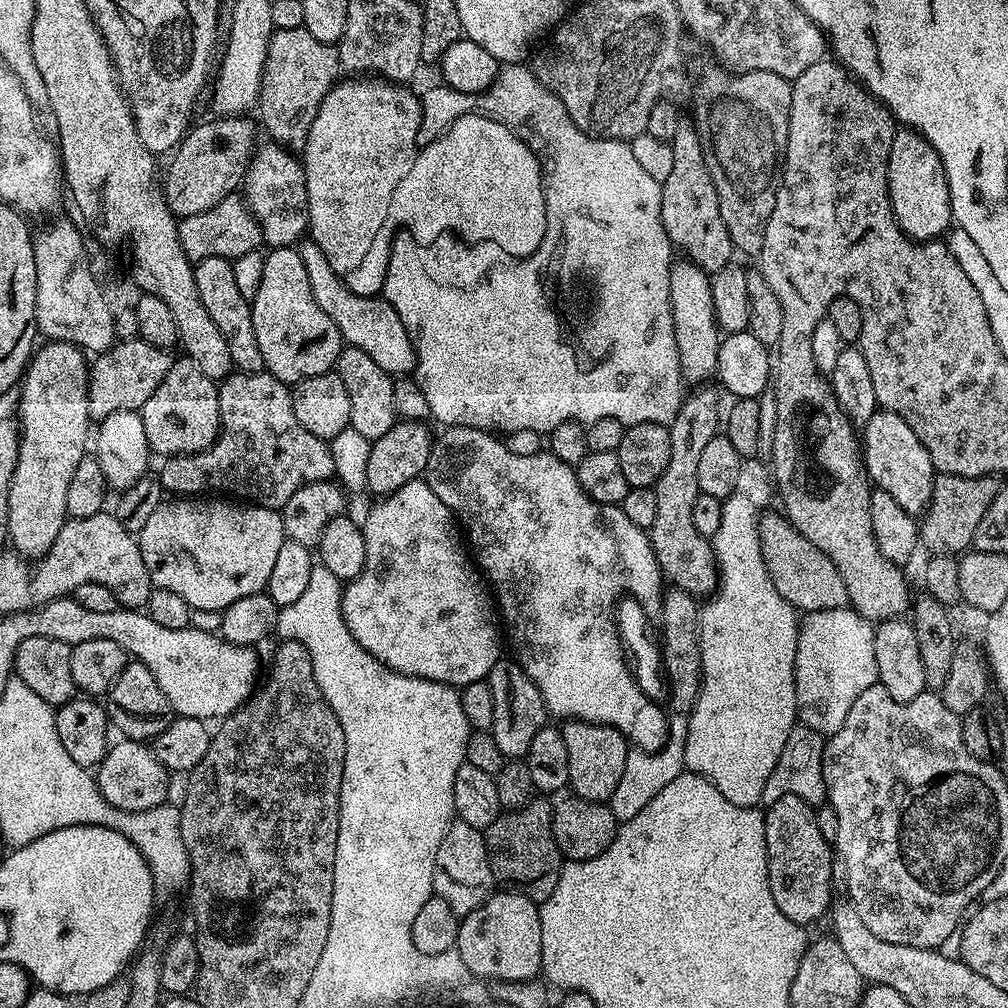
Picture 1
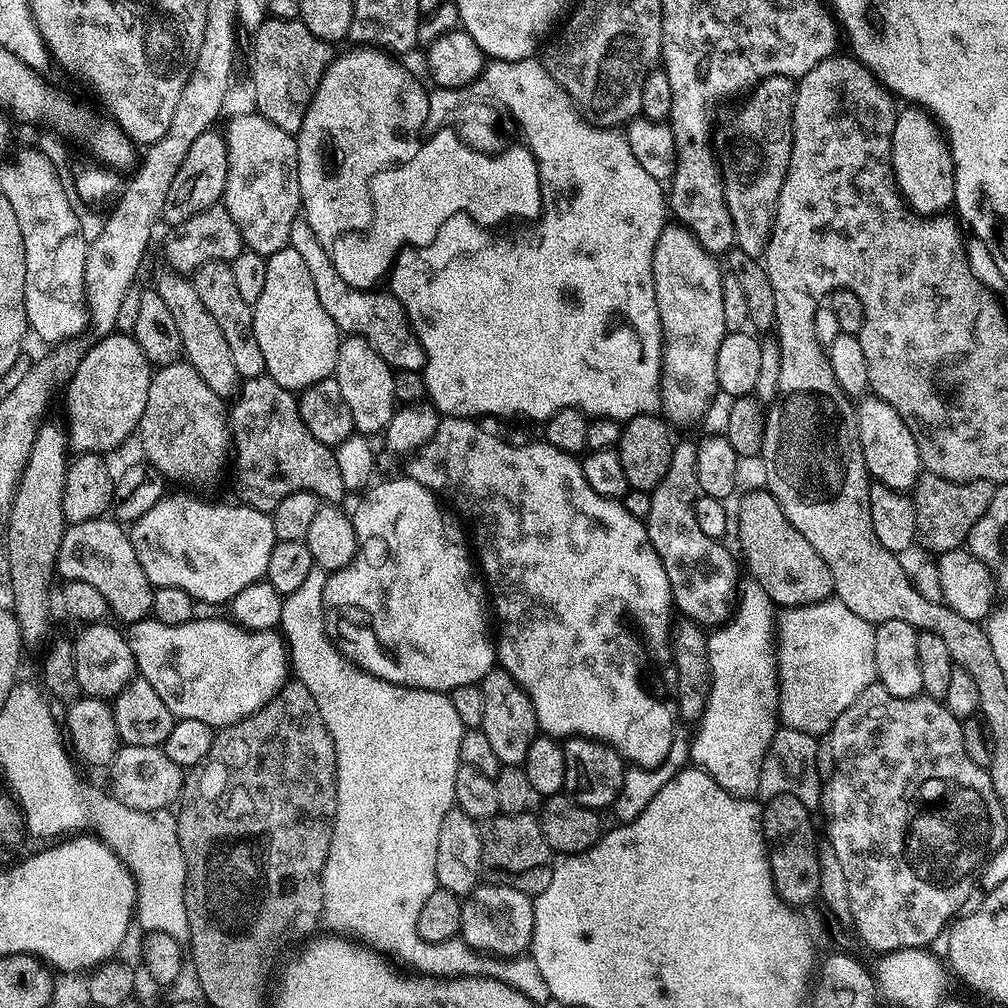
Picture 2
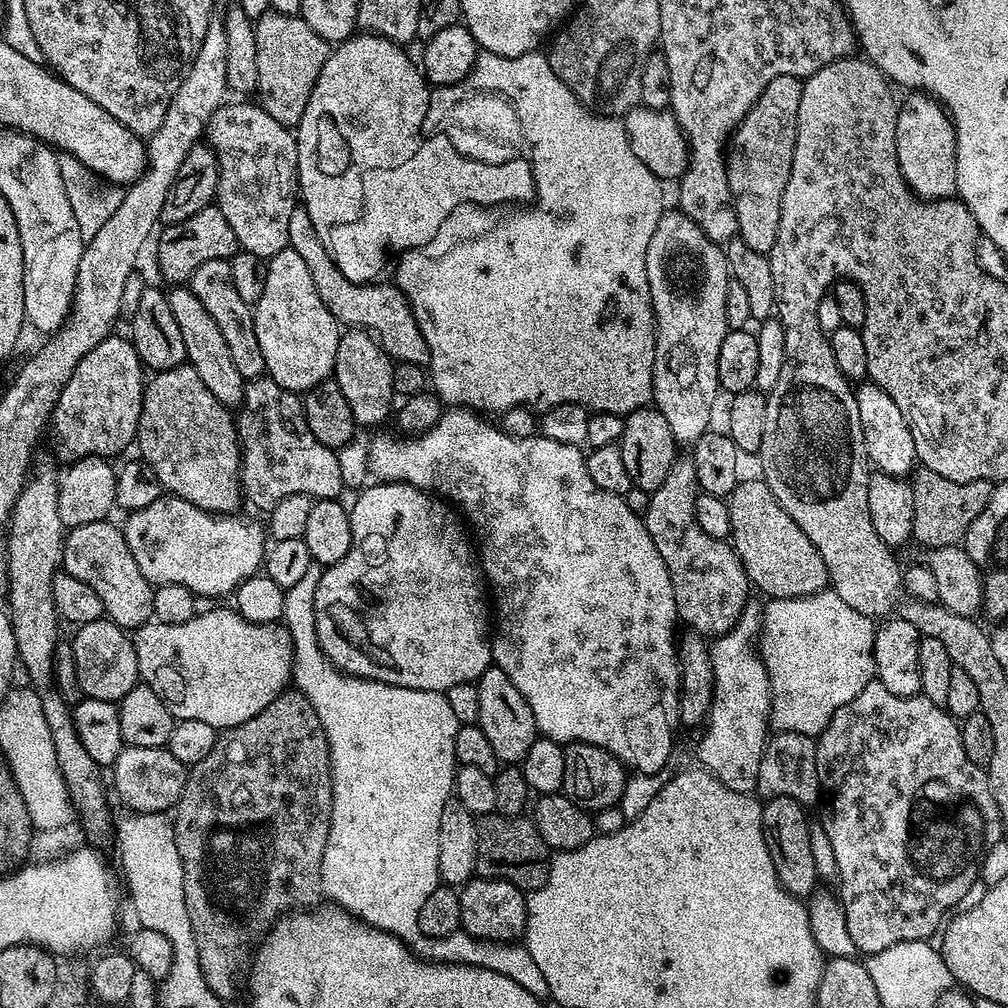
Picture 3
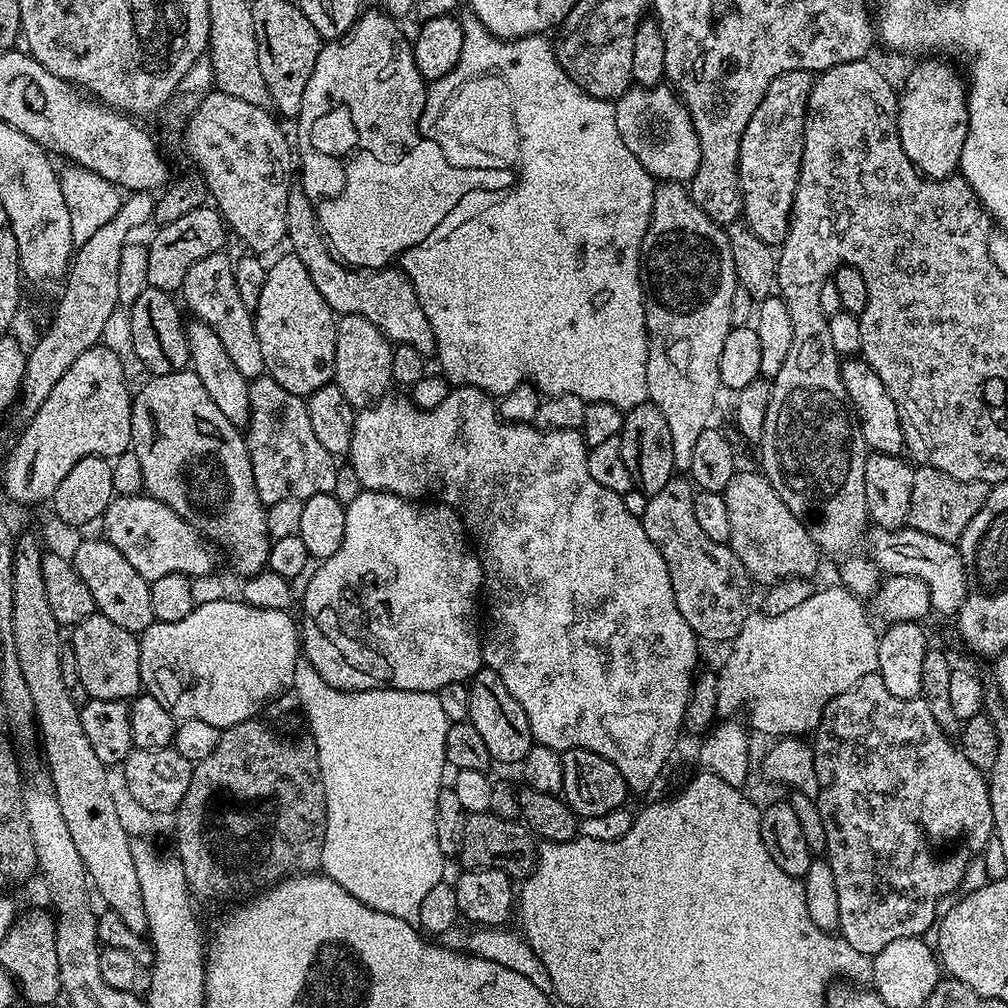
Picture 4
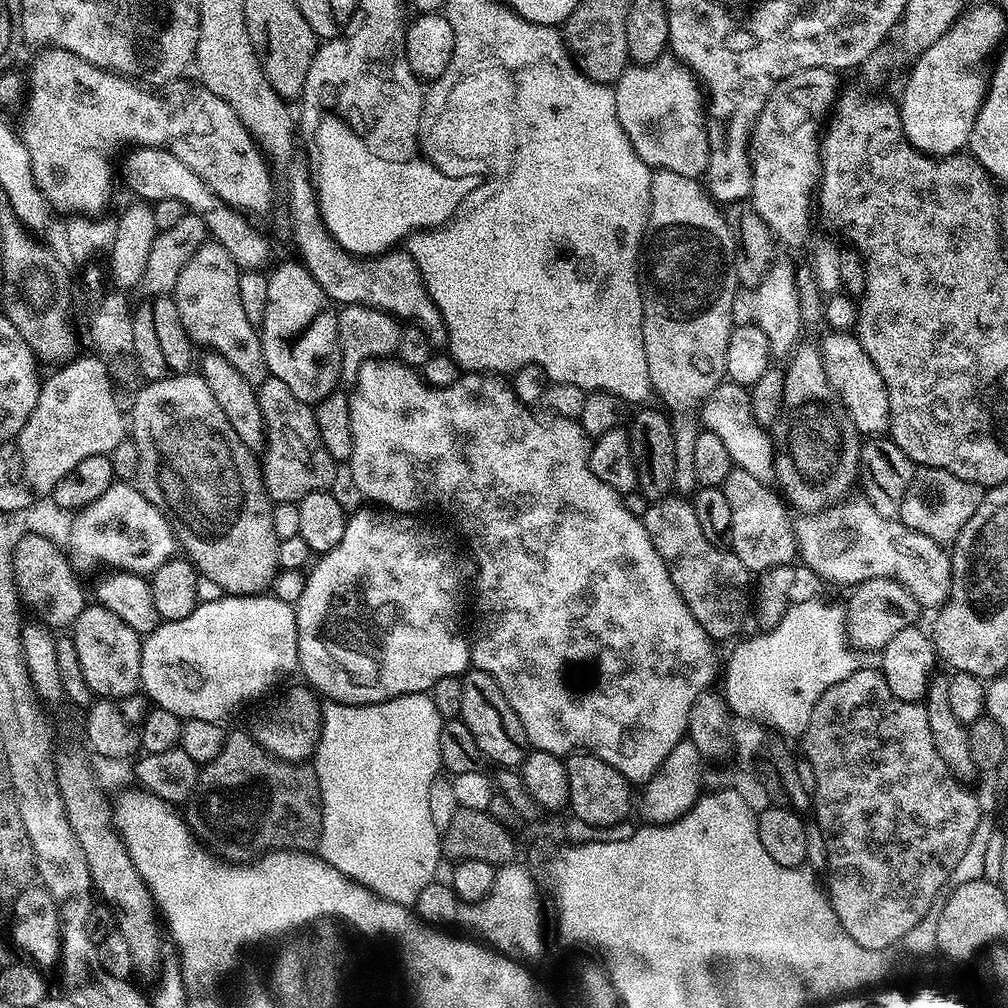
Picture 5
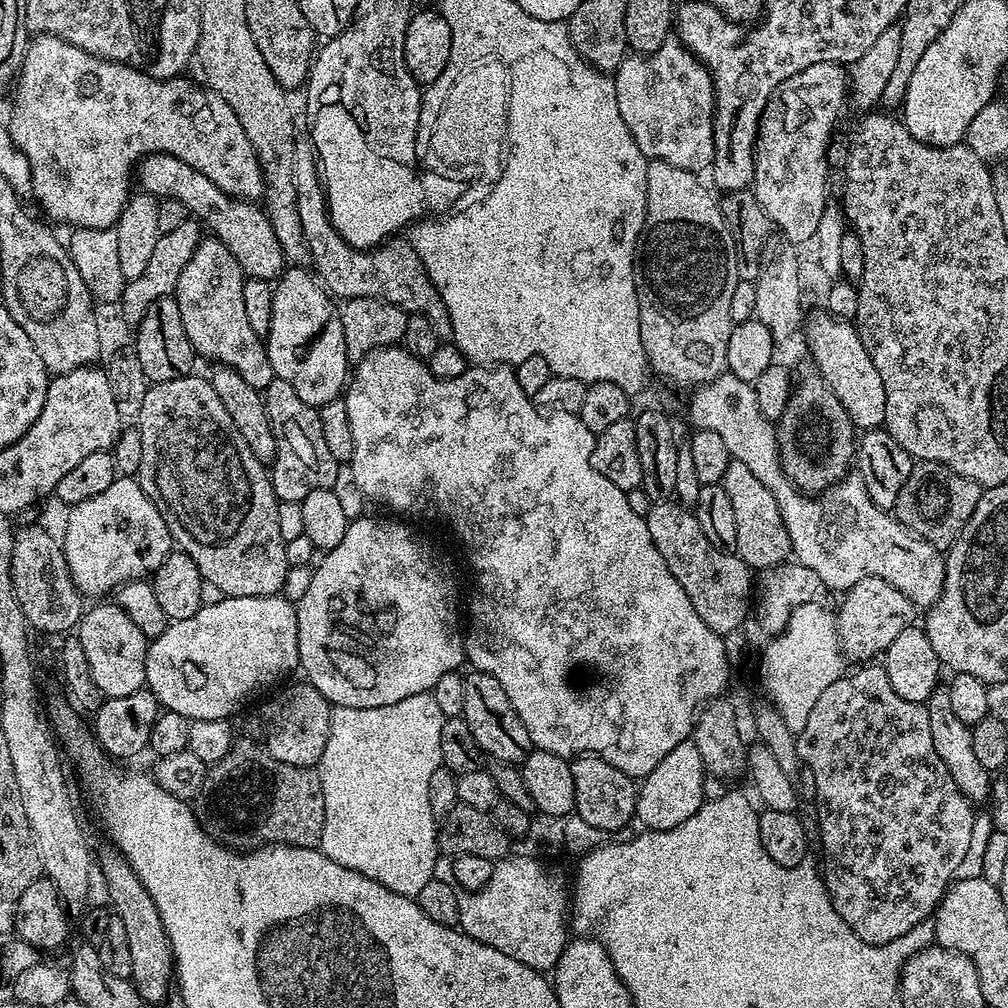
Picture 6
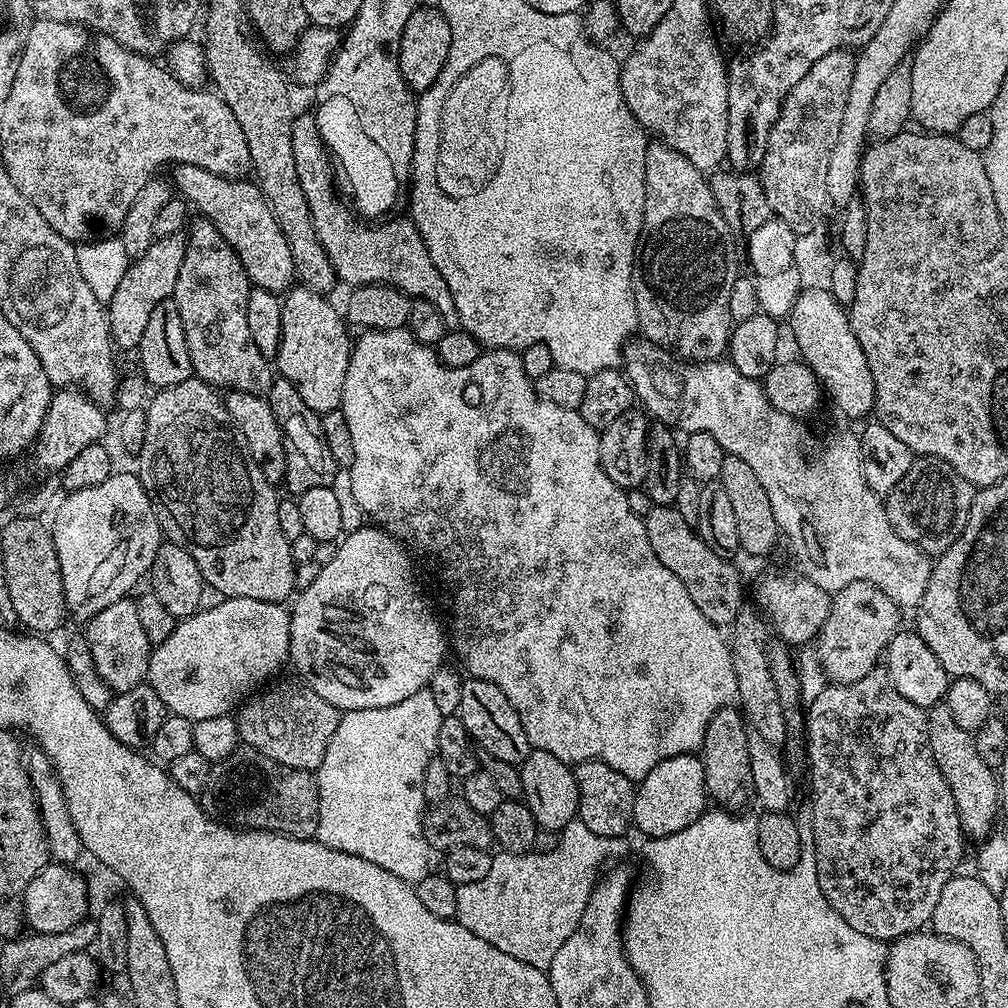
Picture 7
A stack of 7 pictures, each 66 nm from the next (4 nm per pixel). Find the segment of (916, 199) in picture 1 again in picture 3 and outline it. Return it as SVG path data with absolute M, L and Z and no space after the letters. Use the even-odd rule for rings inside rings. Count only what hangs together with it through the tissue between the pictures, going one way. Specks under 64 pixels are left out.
M912 94L896 113L896 153L905 182L921 200L942 200L956 192L956 128L940 101L928 94Z

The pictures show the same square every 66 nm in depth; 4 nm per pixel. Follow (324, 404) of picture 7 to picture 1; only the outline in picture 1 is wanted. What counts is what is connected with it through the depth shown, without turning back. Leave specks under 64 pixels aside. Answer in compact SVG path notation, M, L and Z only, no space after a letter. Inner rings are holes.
M295 247L274 248L264 257L262 266L262 286L258 286L258 294L250 302L254 318L254 335L258 338L258 350L262 350L264 367L274 378L283 384L295 386L299 380L314 378L314 374L331 372L335 369L336 359L342 351L342 341L338 326L330 322L330 317L314 302L314 294L310 290L310 282L306 278L306 266L302 266L302 258Z

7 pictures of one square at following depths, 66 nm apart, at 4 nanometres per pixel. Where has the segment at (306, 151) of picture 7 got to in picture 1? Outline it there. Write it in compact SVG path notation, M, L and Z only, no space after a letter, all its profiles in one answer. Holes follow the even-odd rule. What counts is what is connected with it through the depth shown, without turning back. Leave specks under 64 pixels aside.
M311 238L301 239L298 251L302 258L302 266L306 266L306 278L310 282L310 290L314 294L314 302L330 317L330 322L338 326L340 339L345 345L362 350L382 366L382 370L393 378L404 378L415 373L416 355L410 342L410 334L406 334L406 326L402 326L402 318L398 318L395 310L387 300L375 296L354 294L334 274L330 262L326 262L326 254Z

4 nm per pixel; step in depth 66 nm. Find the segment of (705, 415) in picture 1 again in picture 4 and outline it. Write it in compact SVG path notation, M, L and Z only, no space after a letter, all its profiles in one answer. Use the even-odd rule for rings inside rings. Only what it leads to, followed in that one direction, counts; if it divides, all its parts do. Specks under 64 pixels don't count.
M680 474L673 475L672 480L666 482L662 490L658 490L658 494L649 496L642 523L646 534L650 534L650 542L658 546L658 554L662 554L662 562L666 562L666 570L670 574L670 586L674 590L674 602L682 618L686 618L692 633L701 641L735 640L750 614L748 591L754 588L754 581L731 546L714 542L703 532L702 526L698 526L698 522L694 519L694 485L691 479Z

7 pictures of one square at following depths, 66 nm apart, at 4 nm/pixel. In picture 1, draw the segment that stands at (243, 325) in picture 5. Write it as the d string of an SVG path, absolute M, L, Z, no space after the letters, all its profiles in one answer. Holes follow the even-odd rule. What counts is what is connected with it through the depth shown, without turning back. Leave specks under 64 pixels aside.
M217 256L202 258L195 261L192 273L198 286L198 298L202 298L202 306L206 306L210 319L214 326L218 326L222 338L226 338L226 346L230 346L233 369L241 372L265 371L262 350L258 350L258 338L254 335L252 305L238 291L232 261Z

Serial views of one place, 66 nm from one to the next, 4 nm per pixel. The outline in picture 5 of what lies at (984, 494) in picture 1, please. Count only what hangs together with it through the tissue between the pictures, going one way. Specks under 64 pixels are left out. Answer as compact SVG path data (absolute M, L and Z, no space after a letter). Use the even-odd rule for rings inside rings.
M921 467L906 490L898 518L910 530L918 530L918 534L926 534L926 538L948 546L958 538L962 526L974 518L974 510L978 510L984 493L981 485L966 482L946 470Z

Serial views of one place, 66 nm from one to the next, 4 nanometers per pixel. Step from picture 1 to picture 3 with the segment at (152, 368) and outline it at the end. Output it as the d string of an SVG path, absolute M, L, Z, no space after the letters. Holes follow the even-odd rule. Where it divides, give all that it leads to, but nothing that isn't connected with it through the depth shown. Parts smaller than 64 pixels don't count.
M116 335L98 342L78 362L74 374L70 374L70 382L66 382L56 399L50 424L53 434L60 439L60 452L65 461L81 460L84 456L112 458L135 441L146 372L131 341Z

